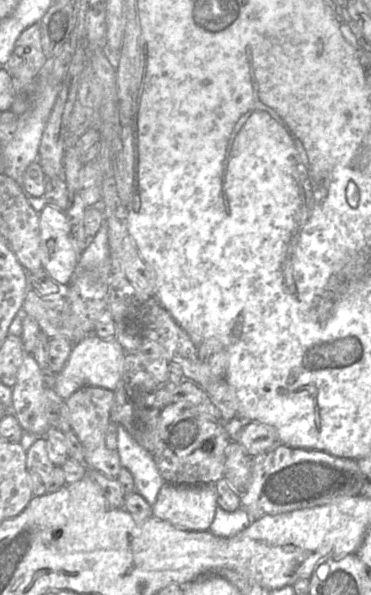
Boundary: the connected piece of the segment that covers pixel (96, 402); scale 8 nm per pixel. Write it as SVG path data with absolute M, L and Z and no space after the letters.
M95 386L81 387L65 400L68 409L68 422L83 446L87 469L101 472L110 479L116 479L122 468L118 451L110 450L106 446L106 432L111 422L114 401L113 391Z

